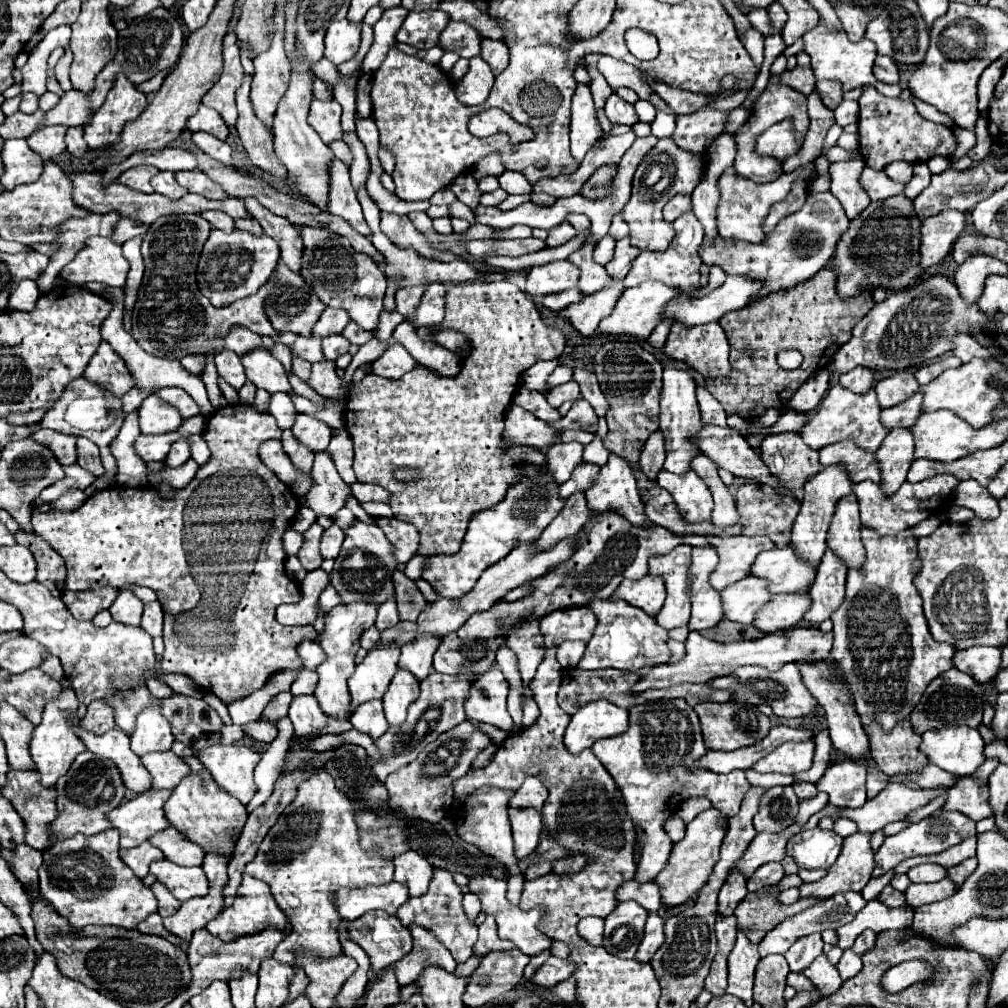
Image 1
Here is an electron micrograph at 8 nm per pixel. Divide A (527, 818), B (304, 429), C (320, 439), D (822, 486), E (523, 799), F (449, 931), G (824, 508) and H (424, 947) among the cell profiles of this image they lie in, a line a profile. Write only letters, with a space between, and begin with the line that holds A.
A
B C
D G
E
F
H

